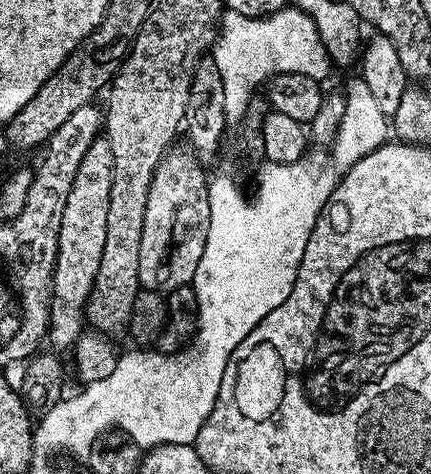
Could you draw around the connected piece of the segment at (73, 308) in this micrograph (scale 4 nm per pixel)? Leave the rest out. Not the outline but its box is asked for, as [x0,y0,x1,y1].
[46,137,113,351]

